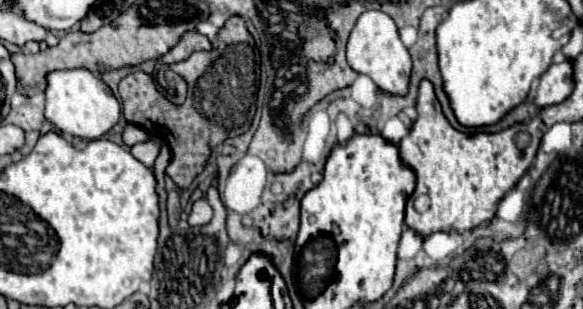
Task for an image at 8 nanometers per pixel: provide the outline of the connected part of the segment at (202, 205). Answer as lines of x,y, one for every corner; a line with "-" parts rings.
202,197
192,205
192,211
190,211
187,221
190,223
190,227
200,227
200,225
206,225
210,219
212,219
212,209
206,203
206,199

